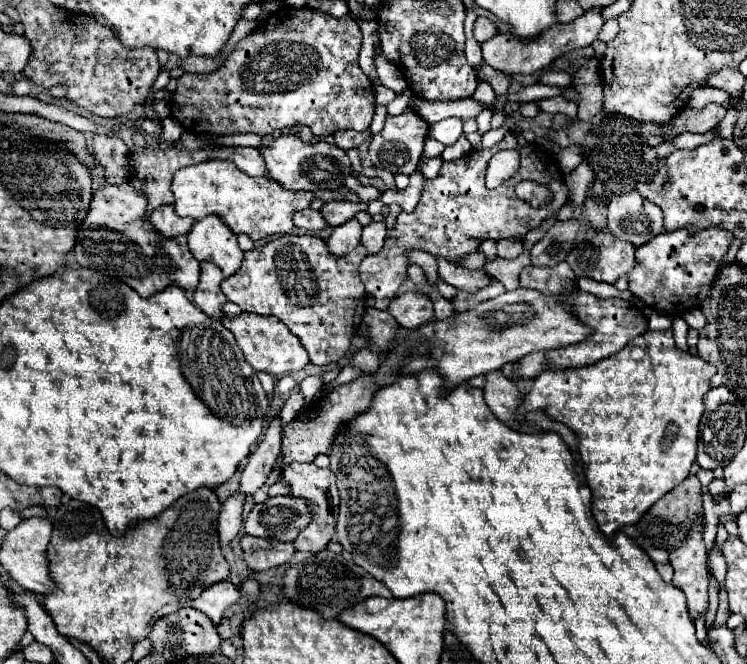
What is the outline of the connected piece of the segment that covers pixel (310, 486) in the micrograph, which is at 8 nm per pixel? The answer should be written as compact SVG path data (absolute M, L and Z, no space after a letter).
M293 462L293 464L285 464L279 480L289 484L291 496L309 500L307 504L309 504L309 512L311 512L311 522L293 540L295 550L305 550L305 552L323 550L327 546L327 542L335 538L335 520L337 520L337 508L339 508L339 492L337 492L331 470L317 468L315 464L309 464L309 462Z

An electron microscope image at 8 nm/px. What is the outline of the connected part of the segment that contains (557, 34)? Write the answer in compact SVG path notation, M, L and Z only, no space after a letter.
M591 8L583 16L579 16L575 22L553 26L547 32L543 32L539 38L535 38L535 40L525 40L523 42L523 40L517 40L517 38L513 38L509 34L495 34L491 40L481 44L483 60L491 68L495 68L499 72L505 72L505 74L533 74L537 70L543 70L545 66L549 66L551 60L559 58L561 54L567 54L567 52L571 52L575 48L589 46L597 38L601 26L603 26L601 10L599 8Z

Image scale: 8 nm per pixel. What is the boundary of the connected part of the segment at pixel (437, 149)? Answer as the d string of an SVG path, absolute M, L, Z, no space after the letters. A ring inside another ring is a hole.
M429 138L429 140L425 142L423 158L425 158L425 160L429 160L429 158L437 158L437 156L441 156L441 152L443 152L443 150L445 150L445 146L443 146L441 142L437 142L437 140Z

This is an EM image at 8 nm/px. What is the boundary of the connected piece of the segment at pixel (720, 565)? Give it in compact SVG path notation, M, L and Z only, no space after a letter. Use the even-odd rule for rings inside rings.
M713 548L709 552L709 564L713 568L713 574L715 574L719 586L723 586L723 580L725 580L725 558L723 558L723 554Z

